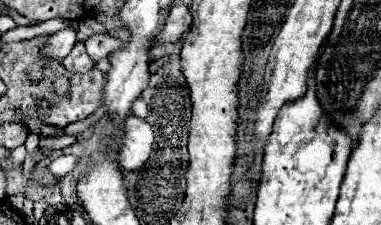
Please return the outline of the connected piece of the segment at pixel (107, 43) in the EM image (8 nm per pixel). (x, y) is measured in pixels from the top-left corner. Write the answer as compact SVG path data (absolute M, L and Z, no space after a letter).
M94 33L90 39L84 41L84 45L86 45L90 59L96 63L104 59L108 51L114 51L116 47L120 47L120 39L114 39L110 33Z

